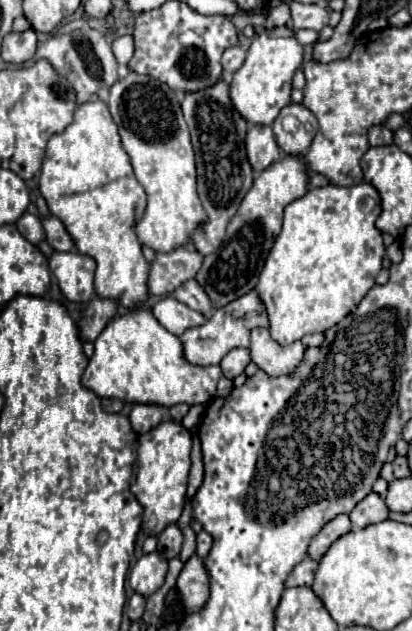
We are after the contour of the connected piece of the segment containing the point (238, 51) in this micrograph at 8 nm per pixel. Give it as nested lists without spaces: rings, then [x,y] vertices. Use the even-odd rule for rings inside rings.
[[[232,46],[228,50],[224,50],[222,54],[222,68],[224,68],[224,78],[230,82],[232,74],[242,66],[246,58],[246,52],[240,48],[240,46]]]

